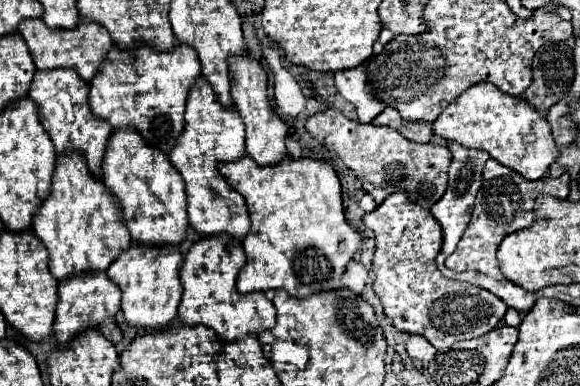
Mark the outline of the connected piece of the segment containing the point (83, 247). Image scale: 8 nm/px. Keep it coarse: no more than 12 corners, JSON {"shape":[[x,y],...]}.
{"shape":[[78,155],[32,219],[58,281],[130,247],[116,199]]}

